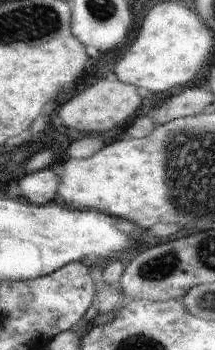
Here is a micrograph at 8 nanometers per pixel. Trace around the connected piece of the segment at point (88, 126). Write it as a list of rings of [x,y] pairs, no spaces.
[[[97,80],[93,86],[85,88],[83,92],[79,92],[71,100],[67,100],[61,106],[59,116],[67,128],[73,128],[79,132],[89,132],[89,134],[109,132],[109,130],[117,128],[117,124],[125,126],[129,122],[129,118],[133,116],[133,112],[137,110],[137,106],[141,104],[135,90],[137,88],[133,88],[131,84],[117,82],[117,80]]]

